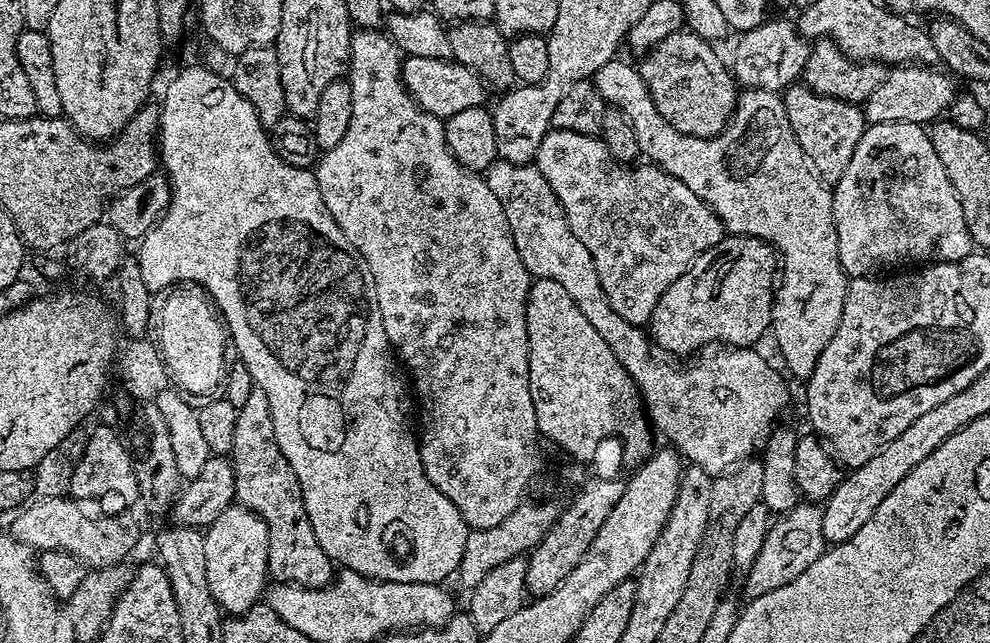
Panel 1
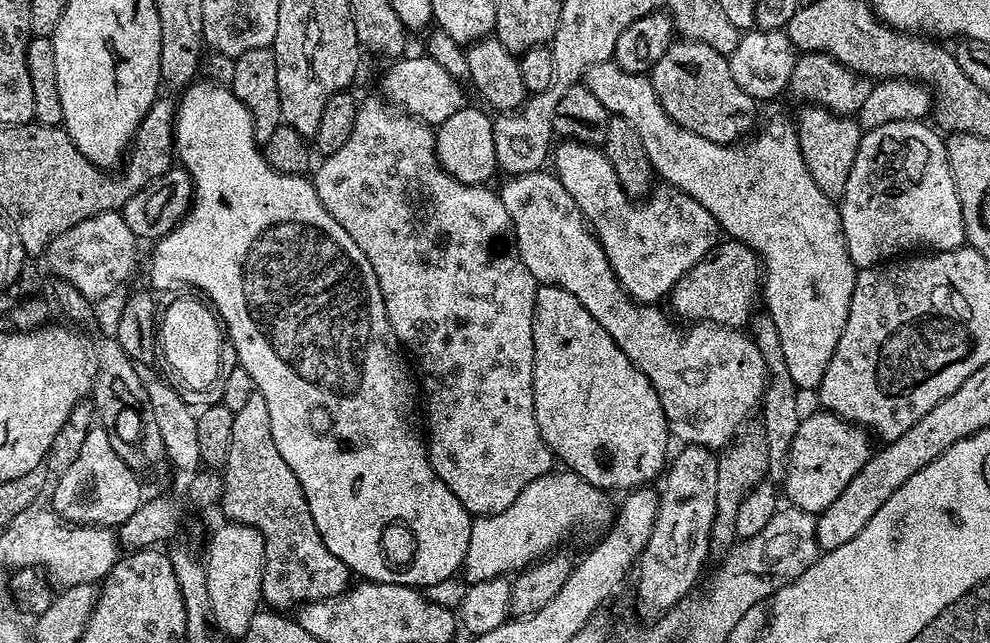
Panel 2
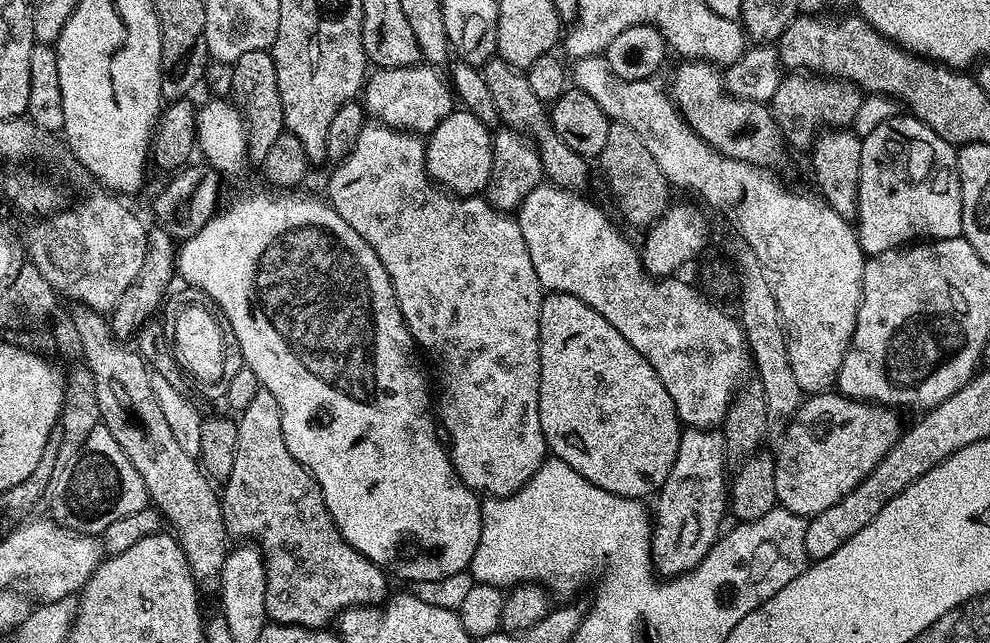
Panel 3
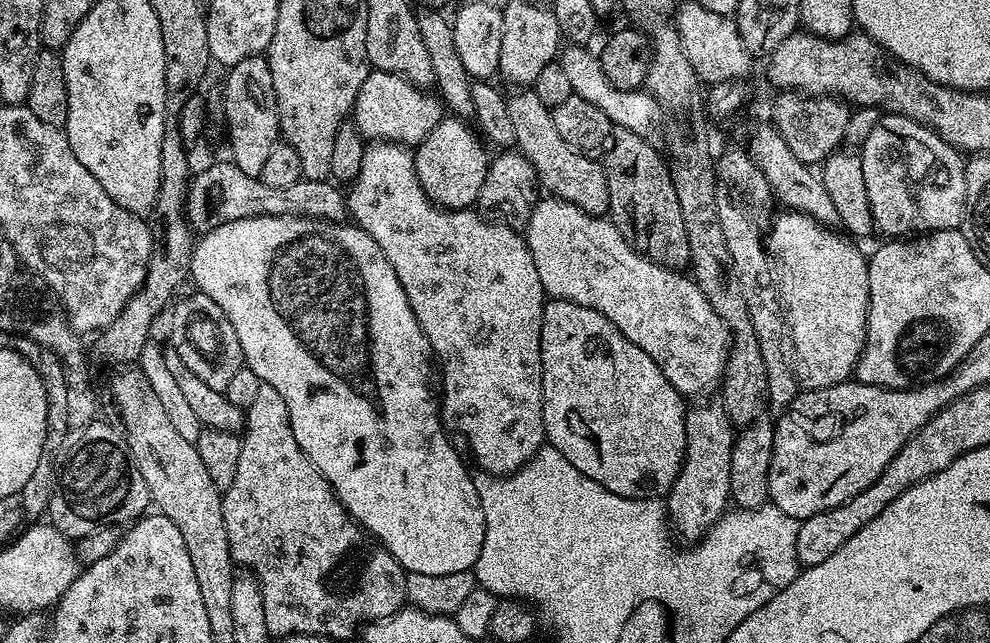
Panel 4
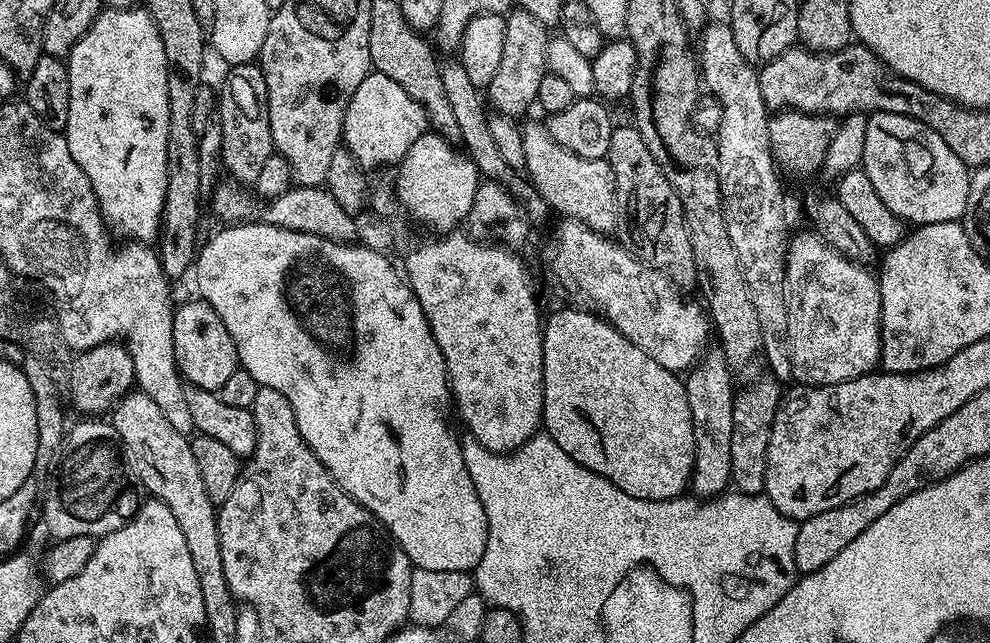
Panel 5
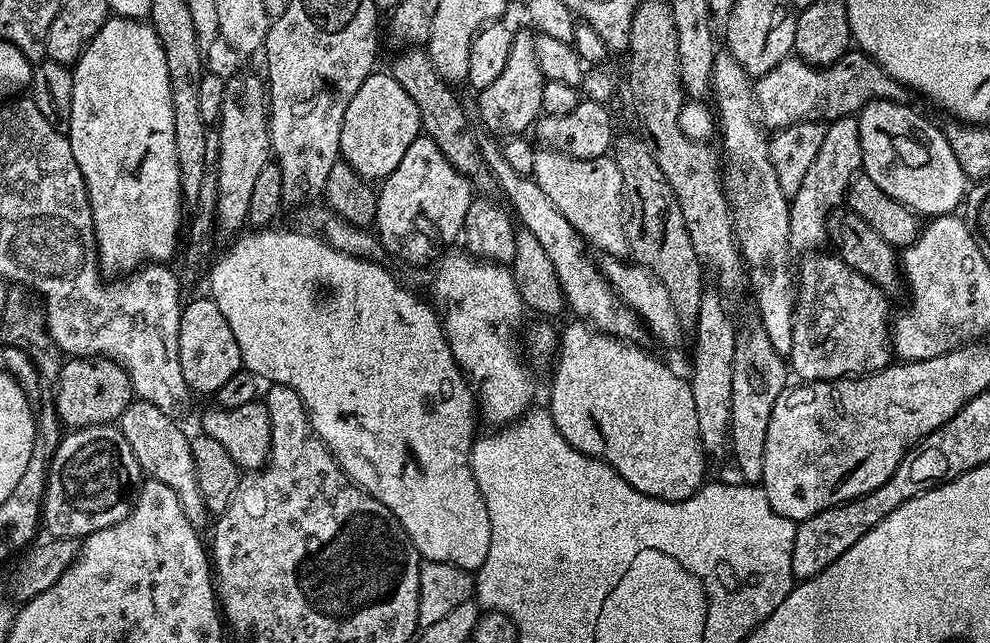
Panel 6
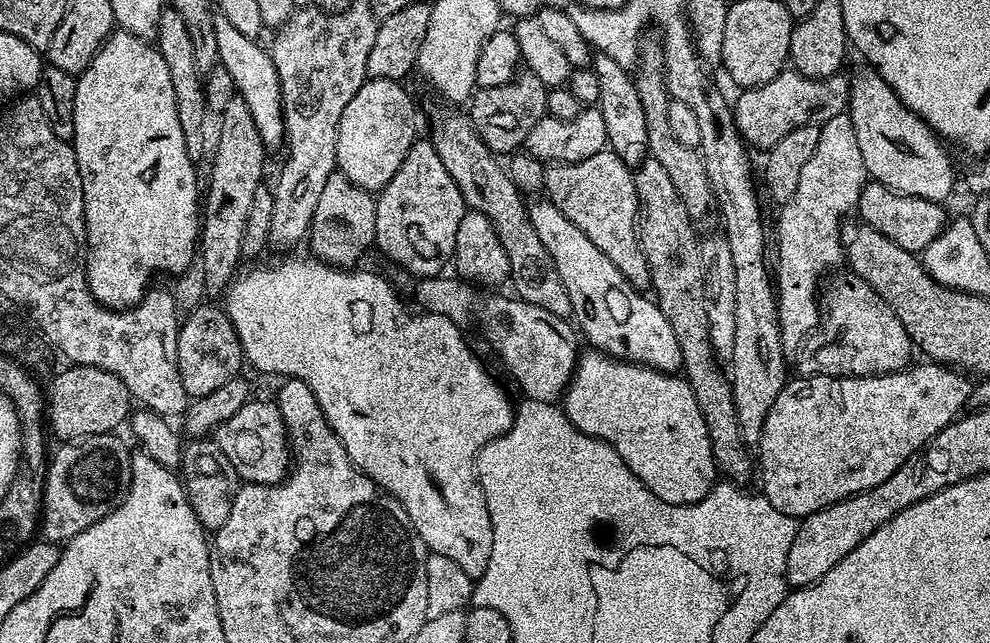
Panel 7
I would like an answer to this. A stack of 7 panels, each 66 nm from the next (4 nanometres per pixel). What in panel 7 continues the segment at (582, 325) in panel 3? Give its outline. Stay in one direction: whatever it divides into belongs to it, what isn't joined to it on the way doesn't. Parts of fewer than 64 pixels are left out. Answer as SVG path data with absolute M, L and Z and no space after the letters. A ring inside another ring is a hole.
M588 350L583 353L576 361L576 371L572 374L572 380L568 384L568 389L564 391L562 397L562 407L568 420L579 432L587 436L597 436L599 440L604 440L614 450L618 452L618 458L626 462L626 466L639 478L651 492L662 502L671 504L696 504L713 488L718 480L718 469L716 459L712 453L712 439L706 430L706 418L698 406L698 398L694 398L694 390L689 386L687 380L680 374L669 374L659 372L653 368L646 368L642 364L633 364L628 360L618 360L614 356L606 356L603 352Z

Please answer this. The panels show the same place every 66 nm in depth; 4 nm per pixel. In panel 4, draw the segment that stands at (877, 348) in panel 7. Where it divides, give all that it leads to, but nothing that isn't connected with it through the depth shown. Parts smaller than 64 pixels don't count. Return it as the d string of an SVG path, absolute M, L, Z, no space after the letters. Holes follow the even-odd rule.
M784 210L781 213L781 216L773 222L772 229L769 232L767 229L766 247L776 291L780 293L780 302L784 306L797 385L807 390L842 384L855 373L866 338L870 278L865 253L860 253L847 235L839 231L836 233L831 227L818 223L813 216L791 210Z

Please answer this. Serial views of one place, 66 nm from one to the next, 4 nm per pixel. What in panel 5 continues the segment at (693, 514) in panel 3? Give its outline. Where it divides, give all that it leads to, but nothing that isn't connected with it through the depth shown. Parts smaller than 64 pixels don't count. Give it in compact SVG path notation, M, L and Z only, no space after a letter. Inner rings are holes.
M708 350L701 355L698 363L687 373L684 380L686 398L690 402L690 418L694 426L694 466L690 488L700 498L721 495L729 487L732 479L730 470L730 434L734 422L732 379L734 374L723 352Z

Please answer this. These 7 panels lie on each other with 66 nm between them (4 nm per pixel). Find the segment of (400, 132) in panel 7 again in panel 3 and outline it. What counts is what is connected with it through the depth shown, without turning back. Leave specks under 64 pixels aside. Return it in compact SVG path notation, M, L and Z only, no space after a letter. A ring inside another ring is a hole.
M423 62L402 66L401 68L376 68L364 81L362 89L362 103L365 113L373 121L386 125L388 128L399 128L401 132L415 132L417 134L427 134L433 132L454 110L454 93L452 85L446 79L439 67L429 66Z

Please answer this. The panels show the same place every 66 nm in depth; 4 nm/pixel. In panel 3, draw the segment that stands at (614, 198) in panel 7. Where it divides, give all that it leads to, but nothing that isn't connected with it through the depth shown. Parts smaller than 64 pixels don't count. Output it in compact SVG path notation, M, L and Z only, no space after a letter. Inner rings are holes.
M493 58L482 65L482 71L486 78L486 86L494 97L494 106L498 106L498 114L501 121L515 132L523 132L531 138L542 158L545 177L558 188L571 188L584 190L588 184L588 164L585 157L580 156L552 129L549 109L545 101L540 100L534 90L530 90L530 82L527 75L521 69L510 66L510 62Z

